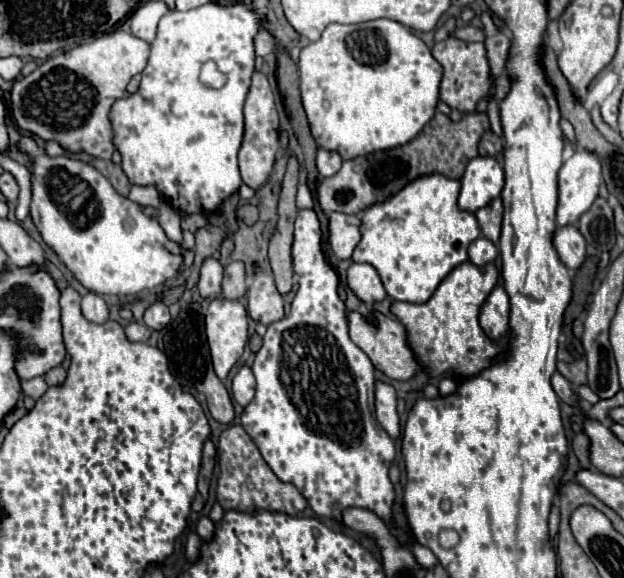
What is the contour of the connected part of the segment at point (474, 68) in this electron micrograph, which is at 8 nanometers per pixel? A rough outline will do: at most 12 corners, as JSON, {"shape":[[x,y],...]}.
{"shape":[[481,42],[433,46],[441,100],[467,114],[493,78]]}

